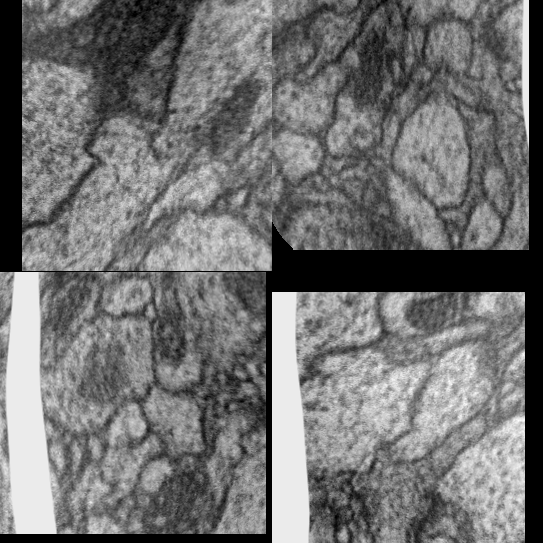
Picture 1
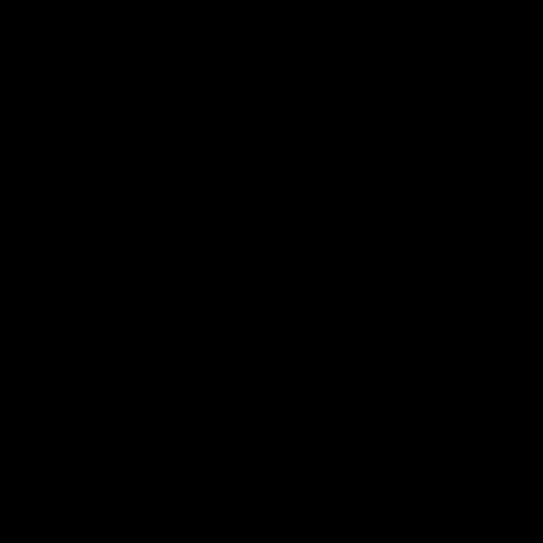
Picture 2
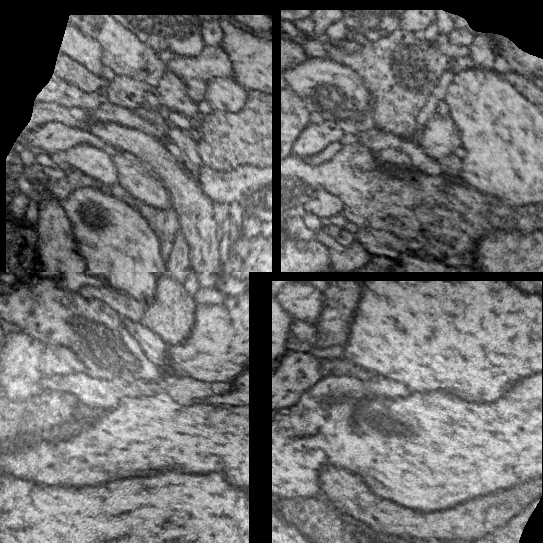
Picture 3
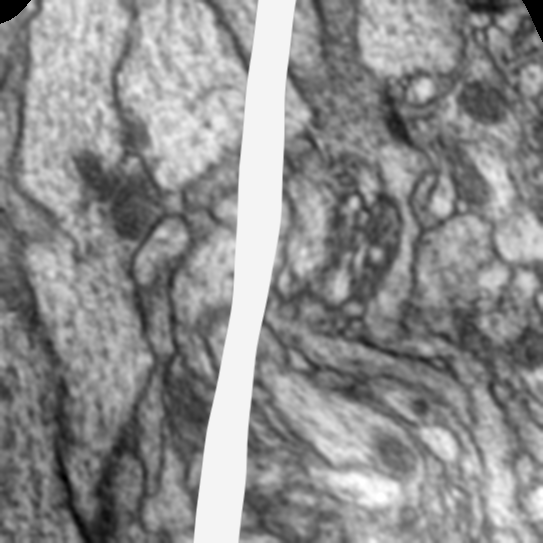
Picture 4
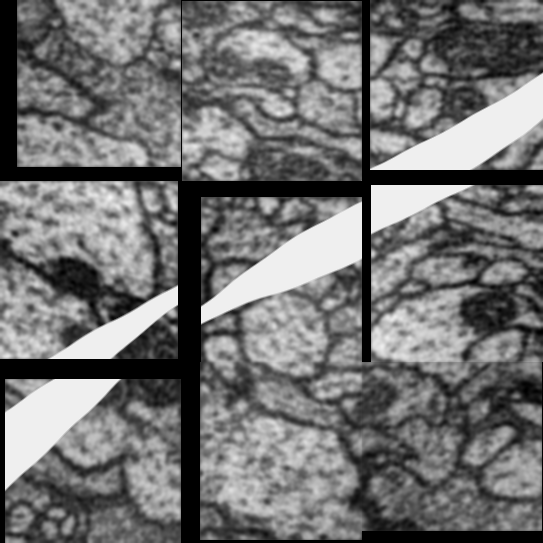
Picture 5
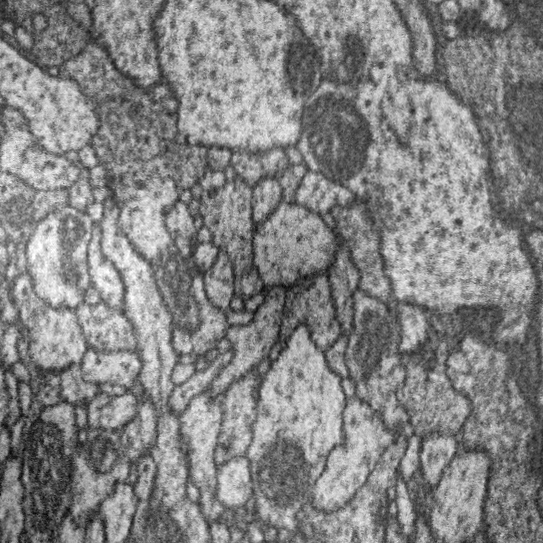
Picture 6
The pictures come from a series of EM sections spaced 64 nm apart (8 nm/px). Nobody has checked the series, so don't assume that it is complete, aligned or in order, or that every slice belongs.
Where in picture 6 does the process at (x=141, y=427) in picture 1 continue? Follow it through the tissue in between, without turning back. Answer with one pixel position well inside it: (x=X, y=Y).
(x=113, y=367)

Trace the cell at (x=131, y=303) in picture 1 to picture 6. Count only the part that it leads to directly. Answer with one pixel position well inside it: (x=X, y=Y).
(x=106, y=278)

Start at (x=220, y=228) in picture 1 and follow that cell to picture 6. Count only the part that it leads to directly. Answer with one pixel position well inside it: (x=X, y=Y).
(x=290, y=244)

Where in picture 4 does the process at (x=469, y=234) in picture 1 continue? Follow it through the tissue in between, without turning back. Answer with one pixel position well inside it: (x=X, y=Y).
(x=441, y=443)

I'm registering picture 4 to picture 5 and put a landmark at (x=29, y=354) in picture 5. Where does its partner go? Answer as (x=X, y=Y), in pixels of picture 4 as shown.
(x=46, y=131)

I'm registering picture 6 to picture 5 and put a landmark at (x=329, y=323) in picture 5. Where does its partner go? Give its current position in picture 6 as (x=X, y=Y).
(x=277, y=293)

